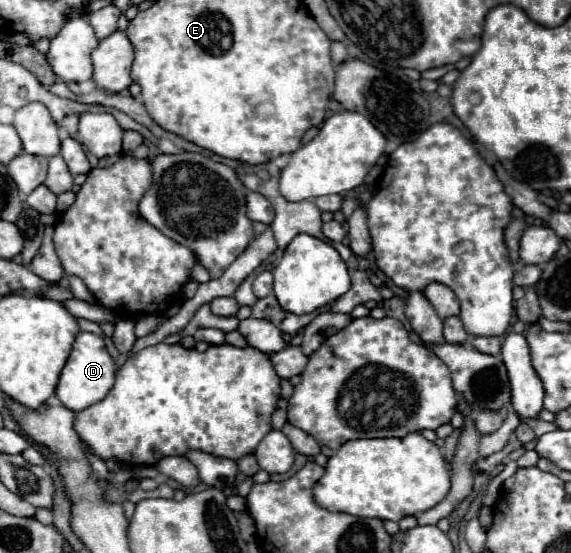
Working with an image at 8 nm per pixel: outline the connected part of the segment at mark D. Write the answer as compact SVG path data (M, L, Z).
M80 332L74 340L70 358L60 374L60 382L56 386L56 396L60 398L60 402L66 408L80 412L80 410L88 408L90 404L102 400L108 394L108 390L114 384L114 374L116 374L116 366L114 366L114 360L104 346L104 340L98 334Z

